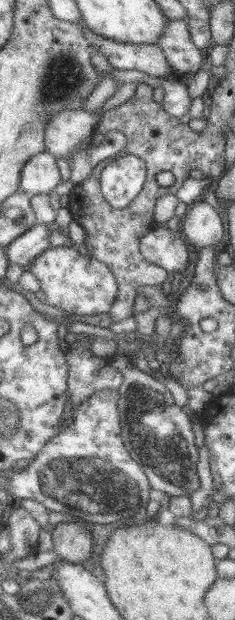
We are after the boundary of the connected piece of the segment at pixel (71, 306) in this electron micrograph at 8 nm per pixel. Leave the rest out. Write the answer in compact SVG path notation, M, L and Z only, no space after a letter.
M71 244L50 247L31 264L28 270L40 282L40 288L46 294L46 302L62 309L67 315L110 313L119 295L119 284L112 269L93 255L80 254L76 246Z

